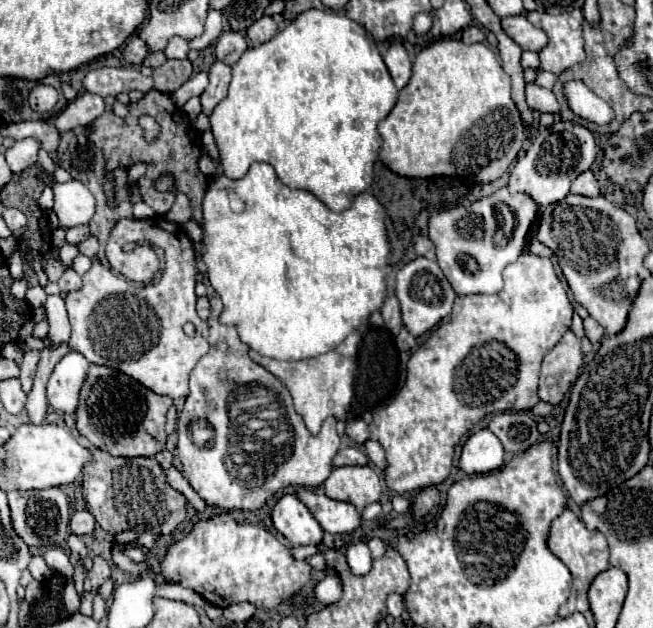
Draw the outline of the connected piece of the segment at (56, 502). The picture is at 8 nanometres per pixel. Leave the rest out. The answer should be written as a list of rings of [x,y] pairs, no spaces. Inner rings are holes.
[[[61,488],[47,490],[25,490],[25,492],[9,492],[7,494],[11,508],[11,524],[17,536],[31,548],[47,548],[59,546],[69,536],[69,500],[61,492]]]

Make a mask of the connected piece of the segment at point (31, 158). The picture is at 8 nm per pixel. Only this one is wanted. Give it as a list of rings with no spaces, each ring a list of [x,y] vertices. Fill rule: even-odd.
[[[31,138],[15,142],[11,148],[5,150],[5,160],[13,172],[23,172],[29,164],[37,162],[39,144]]]

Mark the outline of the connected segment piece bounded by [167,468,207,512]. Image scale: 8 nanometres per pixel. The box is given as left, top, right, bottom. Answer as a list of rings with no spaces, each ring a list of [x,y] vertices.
[[[171,468],[171,470],[167,470],[167,480],[169,480],[169,484],[175,488],[175,490],[179,490],[185,498],[187,498],[187,502],[195,508],[195,510],[199,510],[199,512],[203,512],[205,508],[207,508],[207,504],[197,496],[197,492],[189,486],[189,482],[181,476],[181,472],[177,470],[177,468]]]

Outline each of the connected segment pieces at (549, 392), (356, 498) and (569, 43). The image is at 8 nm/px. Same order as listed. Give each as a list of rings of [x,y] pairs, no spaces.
[[[567,330],[563,338],[545,354],[539,378],[539,398],[549,404],[559,404],[565,392],[577,380],[583,366],[579,338]]]
[[[371,466],[333,468],[323,486],[329,498],[349,502],[359,510],[371,502],[379,502],[381,496],[381,480]]]
[[[573,10],[569,14],[539,14],[529,12],[529,22],[537,28],[541,28],[549,42],[539,52],[541,58],[541,70],[553,72],[555,76],[563,74],[573,64],[583,62],[583,36],[581,36],[581,24],[583,24],[583,12]]]

